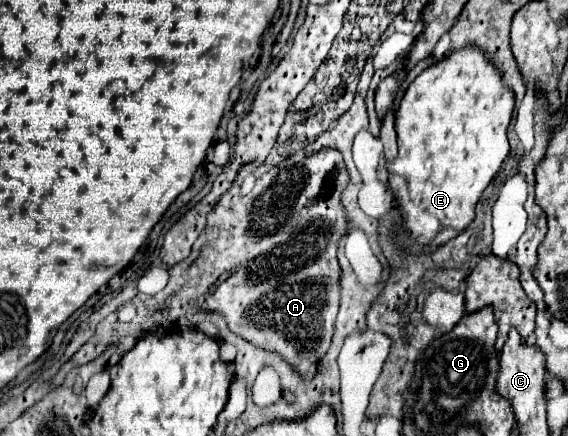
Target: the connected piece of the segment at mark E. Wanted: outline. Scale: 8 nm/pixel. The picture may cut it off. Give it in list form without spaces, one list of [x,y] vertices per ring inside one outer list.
[[[462,48],[450,56],[446,56],[444,60],[432,64],[430,68],[426,68],[406,90],[402,102],[400,102],[400,108],[396,112],[396,142],[398,142],[398,154],[394,160],[390,160],[386,164],[388,168],[388,186],[390,186],[390,192],[396,200],[396,208],[400,208],[402,212],[402,224],[398,224],[398,230],[400,234],[396,236],[396,244],[400,250],[404,252],[410,252],[414,256],[420,256],[420,254],[428,254],[428,252],[436,252],[442,244],[446,244],[448,240],[456,238],[458,234],[462,234],[470,222],[476,218],[476,204],[482,196],[482,192],[486,190],[486,186],[492,182],[492,178],[496,176],[496,172],[500,170],[504,158],[508,156],[510,152],[510,146],[508,146],[508,136],[506,136],[506,130],[508,130],[508,124],[510,124],[510,118],[512,118],[512,112],[514,112],[514,96],[512,92],[504,86],[502,82],[502,76],[496,72],[496,68],[492,66],[492,62],[488,62],[488,58],[478,50],[478,48]]]

